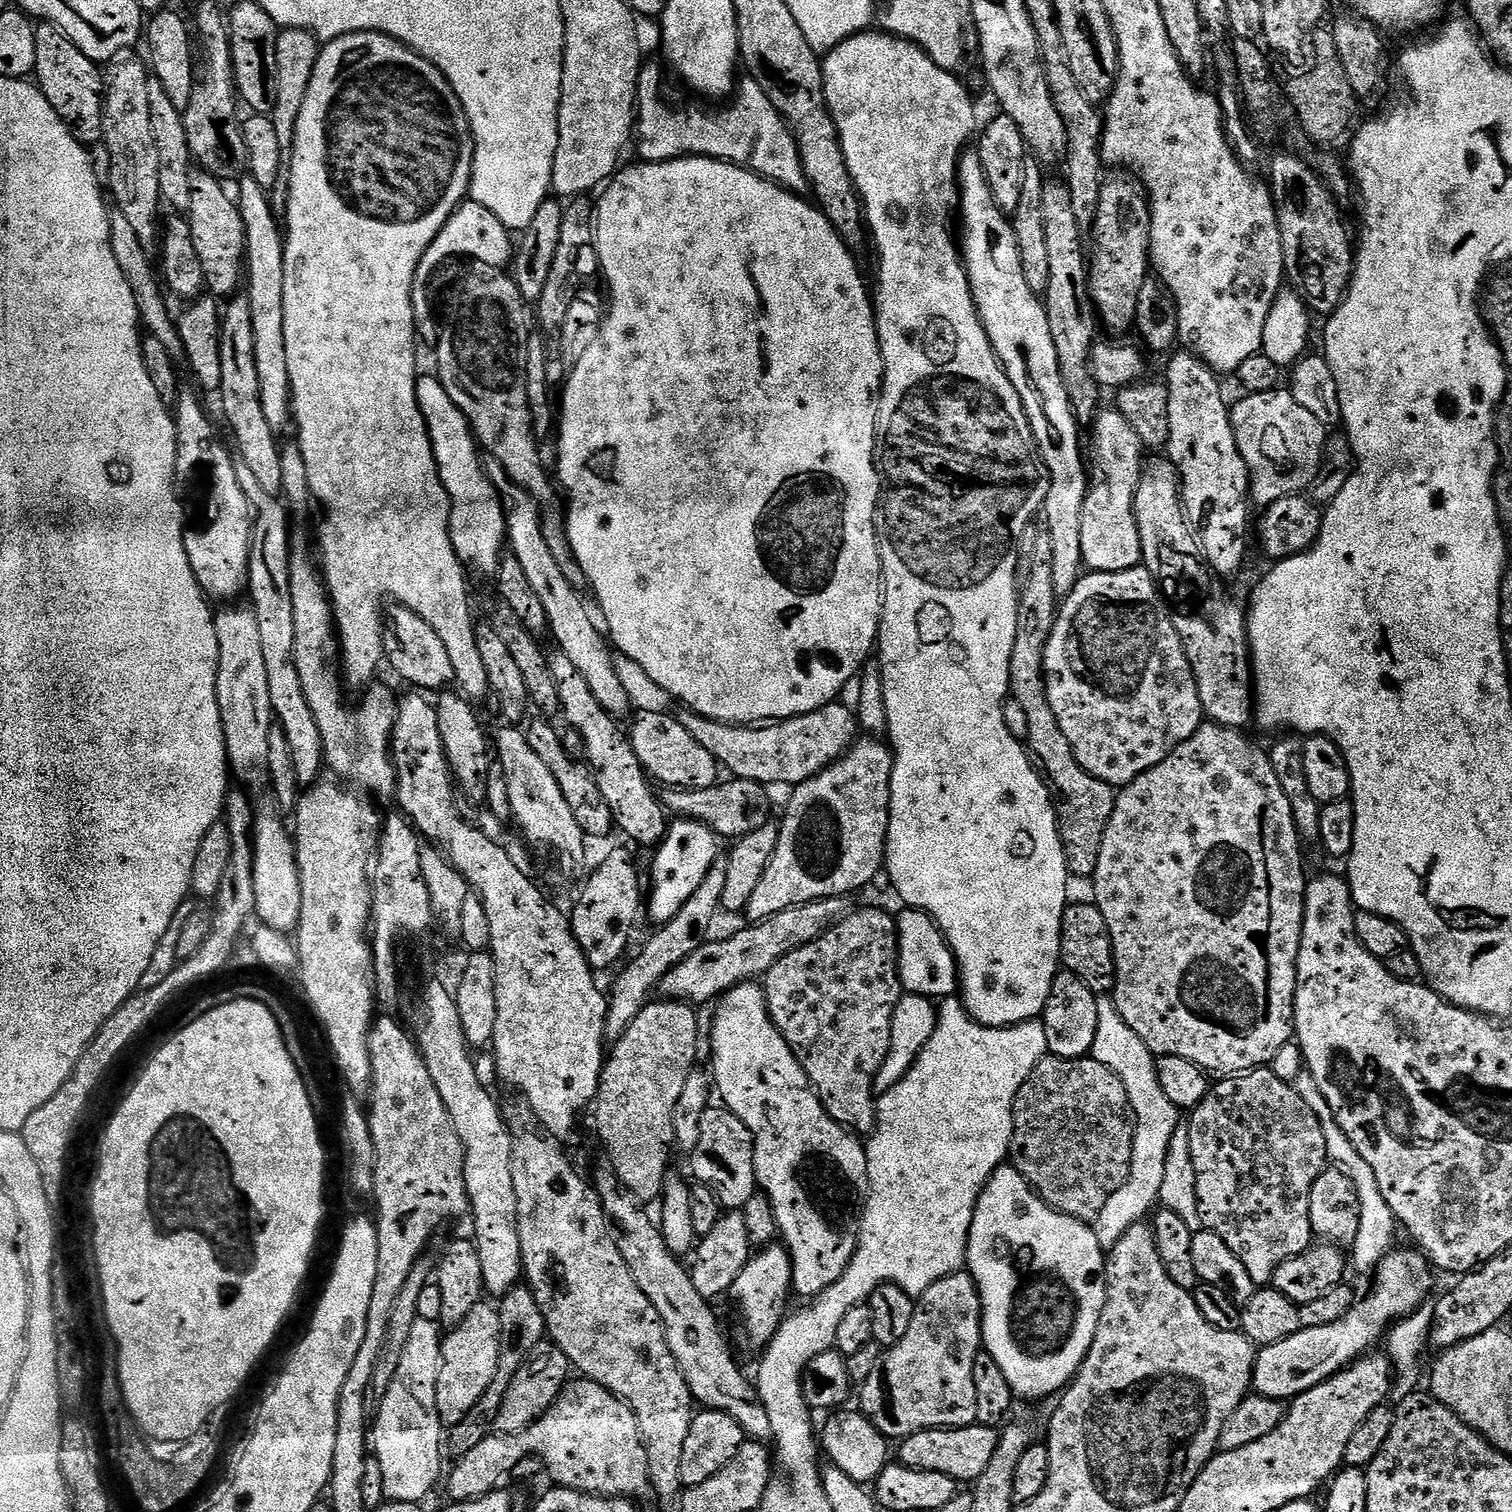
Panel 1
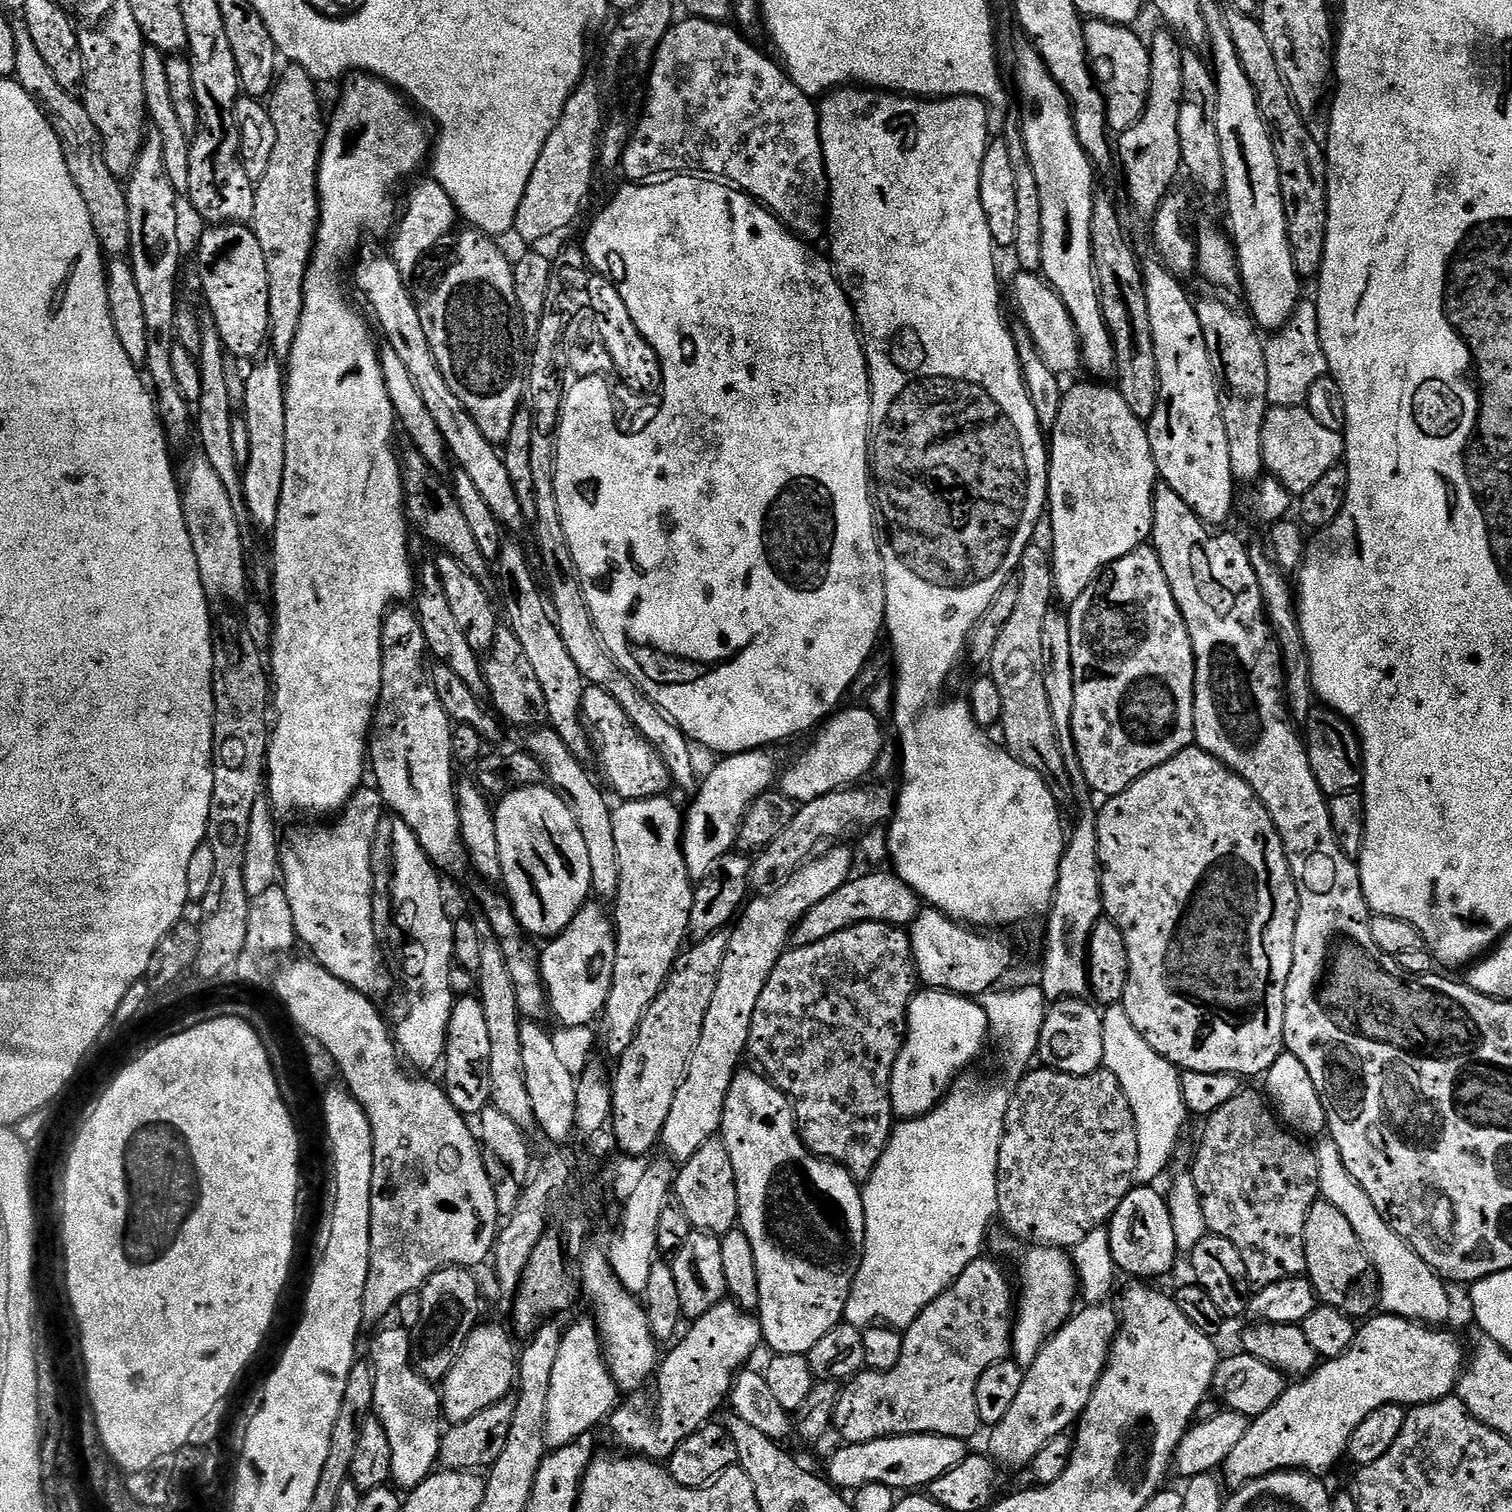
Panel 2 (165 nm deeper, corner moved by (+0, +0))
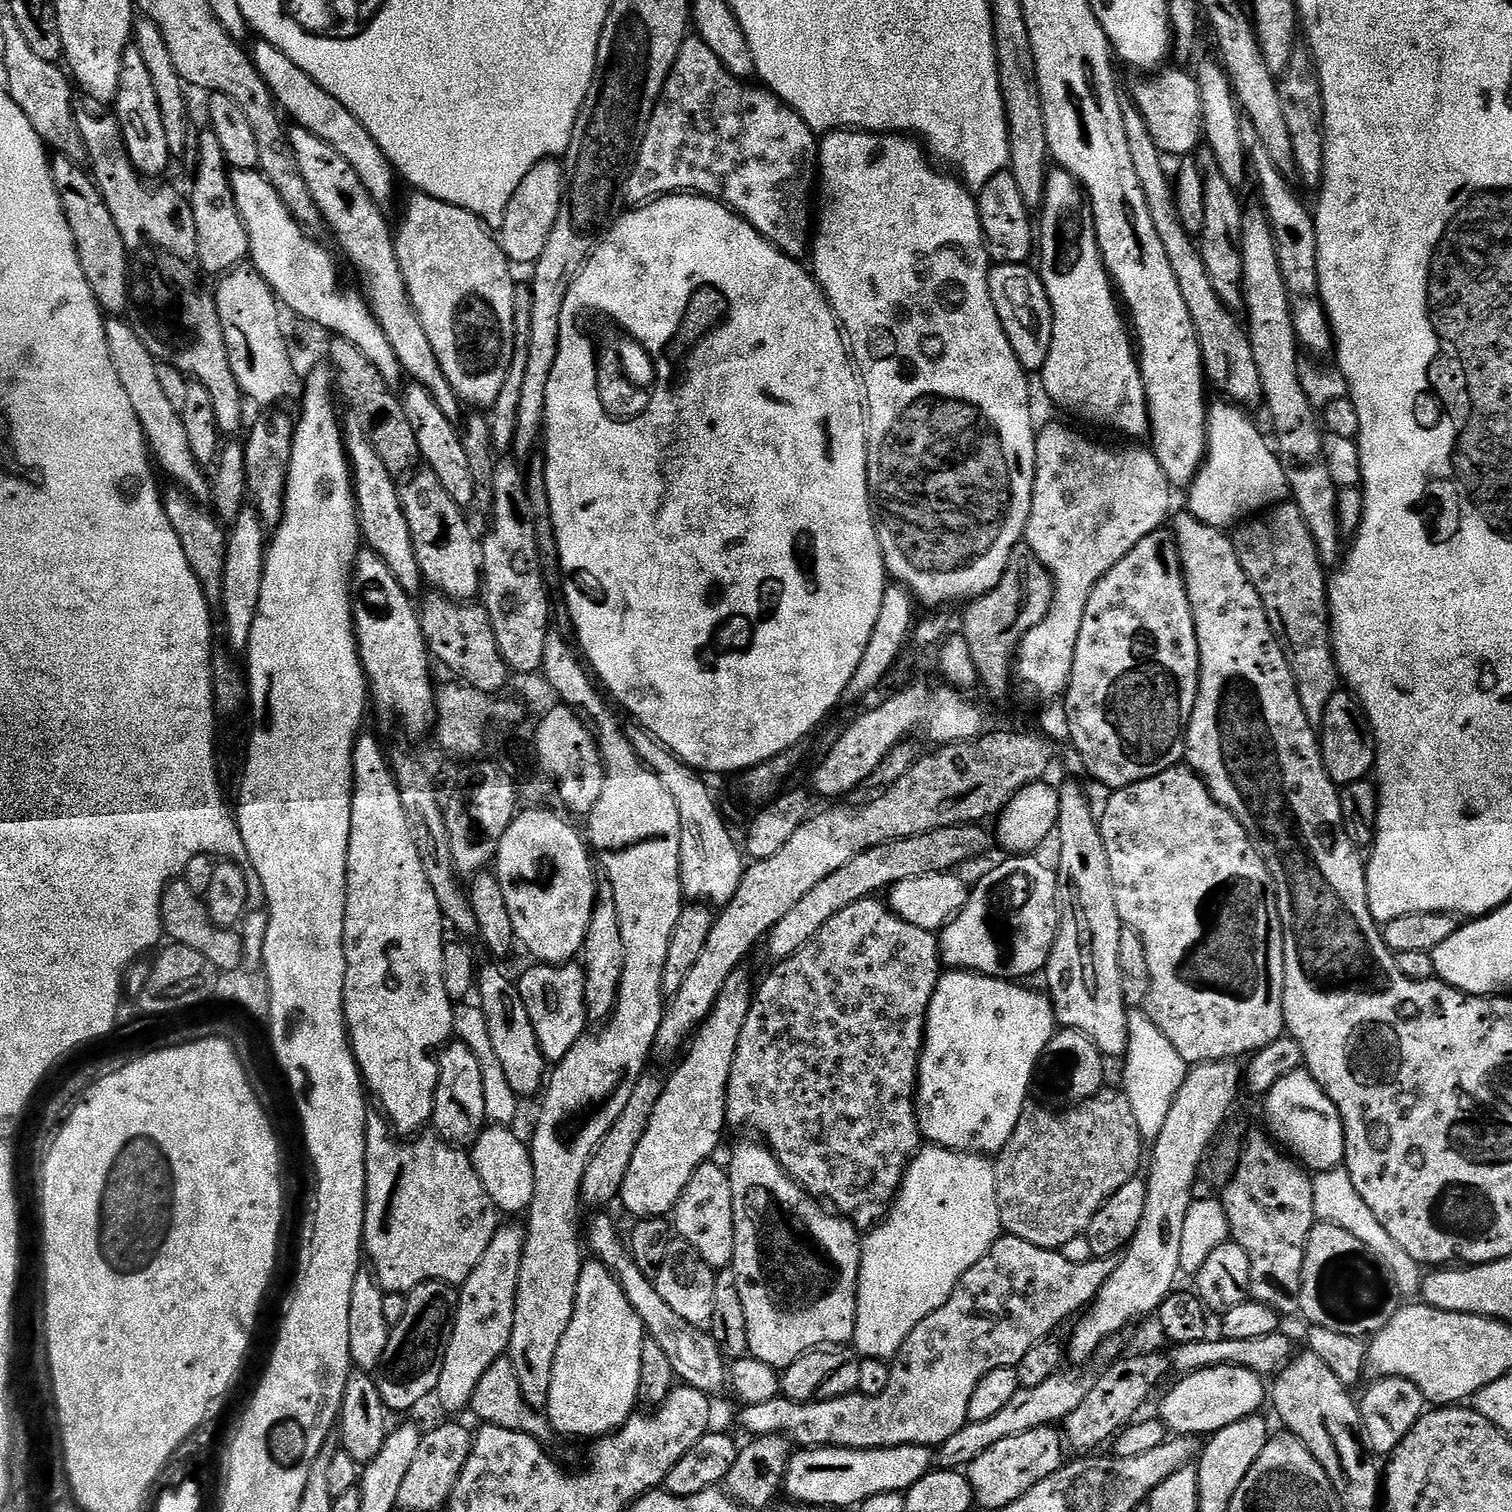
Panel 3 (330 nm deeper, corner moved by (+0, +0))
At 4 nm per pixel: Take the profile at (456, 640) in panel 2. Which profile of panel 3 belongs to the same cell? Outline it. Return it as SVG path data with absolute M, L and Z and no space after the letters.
M354 432L354 435L350 434L347 437L346 451L353 472L353 488L356 491L361 533L367 545L390 566L400 585L409 594L416 594L424 584L423 572L417 562L413 536L410 534L409 523L400 502L399 487L397 481L394 482L394 474L382 462L372 443L363 433Z

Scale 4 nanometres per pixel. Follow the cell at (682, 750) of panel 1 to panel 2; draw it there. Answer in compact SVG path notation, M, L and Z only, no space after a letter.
M585 687L582 719L590 729L595 755L596 752L600 755L600 768L604 771L605 778L608 779L607 787L609 789L612 787L620 795L621 801L645 800L651 796L663 796L669 791L667 788L670 788L672 784L672 775L668 773L666 762L657 754L656 747L641 736L640 731L634 726L634 722L630 722L626 710L622 710L622 706L618 706L618 702L614 702L610 693L601 688Z

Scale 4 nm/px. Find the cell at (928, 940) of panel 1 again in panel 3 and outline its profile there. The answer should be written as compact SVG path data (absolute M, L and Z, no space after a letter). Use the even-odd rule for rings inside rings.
M1016 854L1004 858L997 868L992 868L971 889L963 910L939 933L941 961L949 969L978 972L982 976L996 976L999 980L1023 981L1023 976L1043 973L1050 958L1050 950L1060 929L1058 903L1058 876L1032 854ZM1008 884L1020 884L1020 896Z

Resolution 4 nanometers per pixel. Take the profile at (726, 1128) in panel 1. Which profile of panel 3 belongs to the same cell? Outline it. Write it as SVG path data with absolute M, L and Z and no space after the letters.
M716 1162L698 1166L686 1182L686 1190L678 1198L674 1209L674 1232L681 1236L683 1243L692 1248L697 1256L713 1270L724 1270L734 1258L734 1198L730 1190L730 1178L723 1167Z

